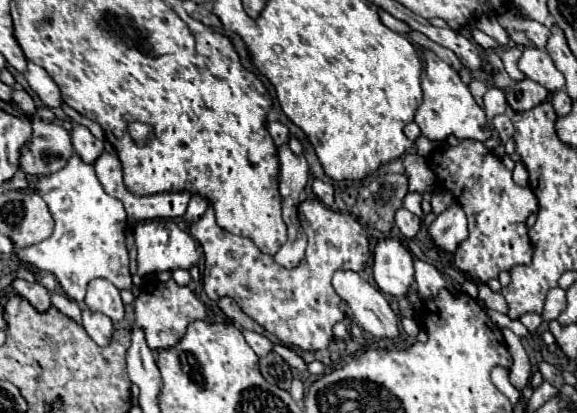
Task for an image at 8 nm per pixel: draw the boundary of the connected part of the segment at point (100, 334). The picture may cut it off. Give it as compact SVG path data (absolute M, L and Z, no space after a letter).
M84 310L82 312L82 320L84 320L84 330L88 332L88 336L98 344L98 346L106 346L112 340L112 332L114 332L114 324L108 316L100 314L100 312L90 312Z

